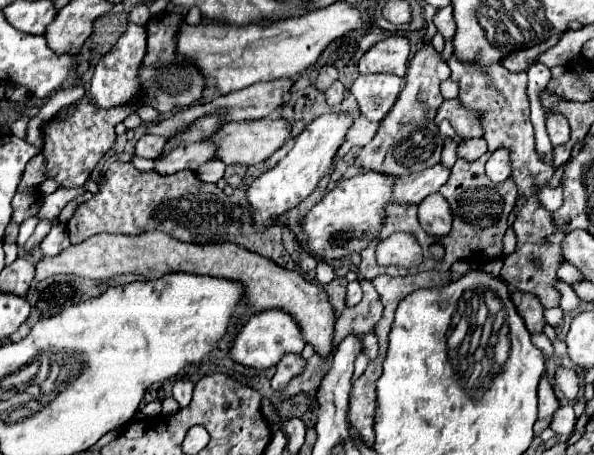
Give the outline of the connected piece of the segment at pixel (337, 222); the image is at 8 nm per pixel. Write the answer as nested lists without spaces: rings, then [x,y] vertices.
[[[376,171],[340,181],[304,215],[300,223],[310,251],[322,261],[342,259],[354,251],[360,253],[370,241],[378,237],[382,229],[382,207],[392,203],[392,183],[392,179],[386,179]]]

